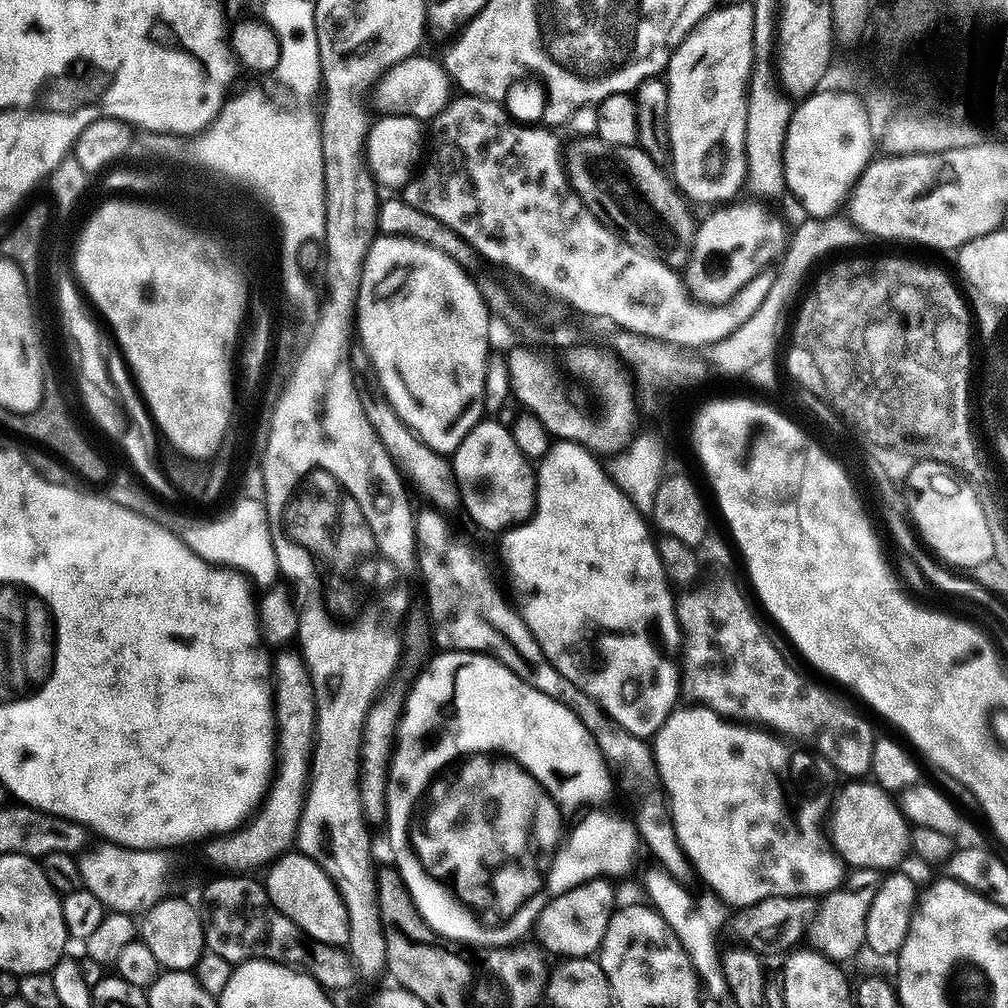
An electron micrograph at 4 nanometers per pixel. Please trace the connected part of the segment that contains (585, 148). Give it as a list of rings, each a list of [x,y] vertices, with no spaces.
[[[589,134],[589,136],[578,137],[569,148],[565,147],[563,149],[562,163],[568,177],[568,182],[572,186],[572,191],[578,194],[580,201],[590,210],[590,214],[594,214],[594,218],[598,218],[598,222],[602,222],[611,232],[618,234],[630,246],[634,246],[634,250],[642,250],[642,254],[663,258],[672,266],[680,266],[685,263],[686,257],[692,246],[692,238],[696,235],[696,224],[694,223],[694,219],[692,220],[692,212],[684,205],[684,203],[686,203],[685,197],[681,195],[679,191],[674,190],[673,181],[669,179],[666,172],[666,177],[664,177],[664,172],[662,170],[664,168],[661,167],[659,163],[653,161],[643,149],[639,146],[614,146],[600,139],[600,137],[595,134]]]

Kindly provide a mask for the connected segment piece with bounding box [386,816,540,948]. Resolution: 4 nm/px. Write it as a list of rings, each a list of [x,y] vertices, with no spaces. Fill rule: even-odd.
[[[404,816],[404,844],[400,844],[400,852],[396,851],[396,844],[386,844],[389,850],[393,867],[400,875],[404,888],[410,893],[415,902],[416,909],[432,930],[448,940],[464,943],[474,948],[481,947],[511,947],[523,941],[531,933],[533,926],[540,913],[540,908],[534,906],[523,906],[515,913],[509,915],[500,926],[482,924],[473,909],[463,904],[456,894],[447,886],[445,881],[435,878],[423,867],[416,851],[414,851],[410,833],[414,816]],[[446,885],[446,886],[445,886]]]

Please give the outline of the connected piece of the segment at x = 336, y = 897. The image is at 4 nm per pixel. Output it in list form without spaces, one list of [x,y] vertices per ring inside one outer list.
[[[289,850],[280,859],[273,860],[267,872],[268,903],[274,905],[283,916],[290,918],[290,922],[298,925],[307,939],[317,940],[323,944],[347,945],[346,906],[338,890],[332,885],[332,879],[322,870],[322,866],[315,864],[309,856],[299,850]]]

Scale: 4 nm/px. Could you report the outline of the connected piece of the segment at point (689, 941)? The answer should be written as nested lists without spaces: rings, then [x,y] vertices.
[[[652,866],[652,869],[644,876],[644,892],[648,895],[647,903],[655,908],[661,918],[670,926],[673,934],[678,938],[679,944],[686,950],[687,956],[691,959],[692,968],[695,969],[697,977],[701,980],[707,995],[713,1000],[721,1002],[729,999],[728,987],[726,986],[723,961],[716,938],[718,928],[729,919],[730,912],[727,907],[720,908],[696,908],[692,901],[689,889],[680,884],[666,870],[659,866]]]

